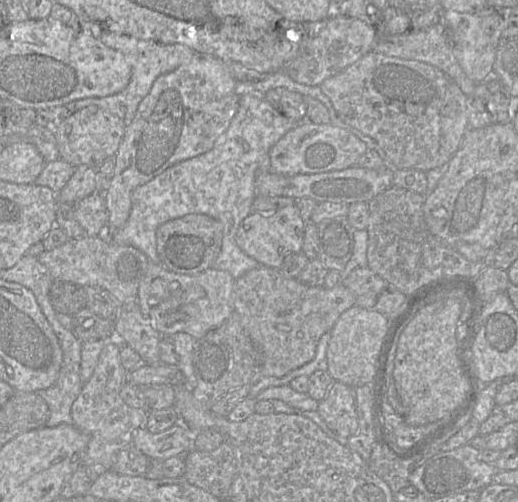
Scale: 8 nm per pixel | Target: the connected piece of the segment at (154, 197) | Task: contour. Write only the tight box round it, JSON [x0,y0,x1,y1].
[111,92,300,280]

